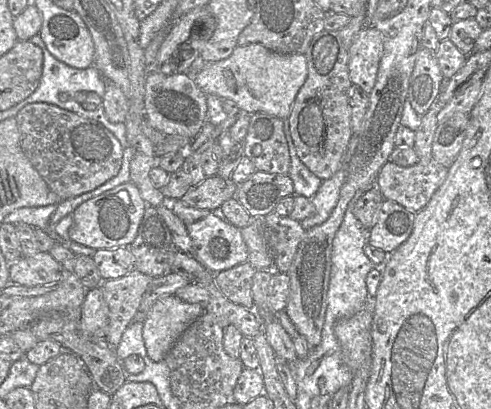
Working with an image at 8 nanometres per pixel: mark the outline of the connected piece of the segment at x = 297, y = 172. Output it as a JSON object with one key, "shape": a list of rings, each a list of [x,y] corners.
{"shape":[[[284,119],[284,133],[289,147],[291,166],[288,176],[294,185],[294,195],[304,196],[311,199],[321,186],[322,180],[314,175],[299,159],[290,134],[289,119]]]}

